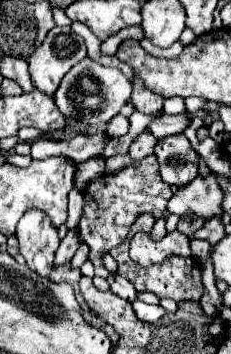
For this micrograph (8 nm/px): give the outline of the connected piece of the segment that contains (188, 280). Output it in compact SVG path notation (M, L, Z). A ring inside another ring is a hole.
M141 214L137 220L132 224L131 231L129 232L125 242L119 244L117 248L109 250L109 254L117 260L117 274L125 276L139 292L153 292L157 294L159 298L173 298L177 302L199 302L199 298L203 296L205 288L203 288L203 280L201 280L201 268L199 264L193 260L193 258L179 258L179 256L171 256L167 258L165 262L161 264L155 264L155 266L139 266L137 262L133 262L127 254L129 250L129 244L133 236L137 232L146 232L149 233L151 228L155 224L155 216L153 214Z

